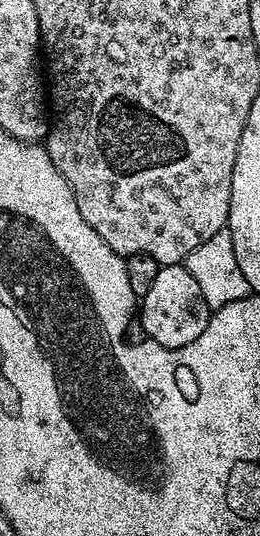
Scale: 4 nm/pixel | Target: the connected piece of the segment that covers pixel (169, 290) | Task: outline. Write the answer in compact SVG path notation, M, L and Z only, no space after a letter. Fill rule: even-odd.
M183 264L160 267L157 278L153 278L153 286L149 286L149 294L141 298L141 312L142 308L143 332L147 335L144 337L168 350L191 347L207 328L209 309L201 294L201 286L197 286L197 278L193 278Z

